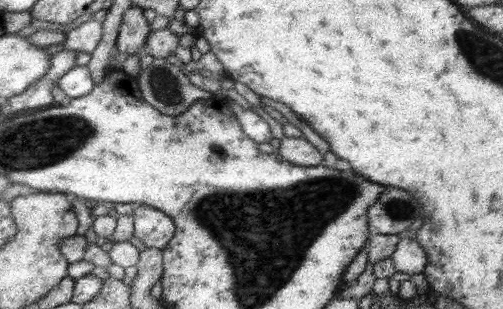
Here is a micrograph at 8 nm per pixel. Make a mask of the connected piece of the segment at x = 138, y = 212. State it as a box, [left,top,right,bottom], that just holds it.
[132,205,175,250]

